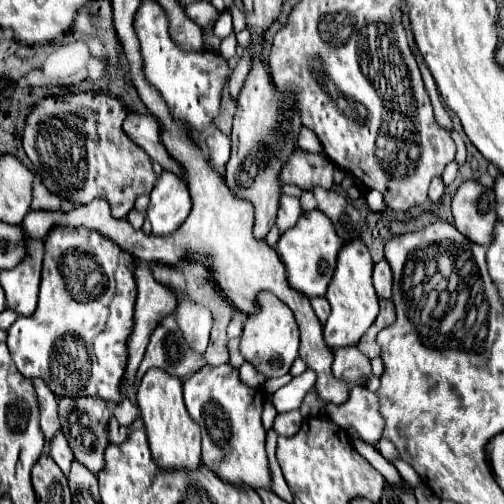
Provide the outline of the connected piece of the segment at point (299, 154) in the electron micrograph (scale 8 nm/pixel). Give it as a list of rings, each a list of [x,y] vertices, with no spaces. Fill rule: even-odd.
[[[295,148],[289,156],[287,164],[281,170],[281,180],[285,184],[295,184],[301,190],[313,190],[313,186],[331,188],[333,184],[333,170],[335,166],[327,160],[323,154],[305,152],[301,148]]]

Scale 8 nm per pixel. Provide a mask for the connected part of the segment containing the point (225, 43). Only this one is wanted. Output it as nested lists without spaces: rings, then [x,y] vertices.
[[[232,33],[221,41],[219,53],[220,55],[228,60],[236,55],[237,39],[236,35]]]

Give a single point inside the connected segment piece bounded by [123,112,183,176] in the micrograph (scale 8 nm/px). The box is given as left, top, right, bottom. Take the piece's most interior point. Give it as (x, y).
(141, 128)

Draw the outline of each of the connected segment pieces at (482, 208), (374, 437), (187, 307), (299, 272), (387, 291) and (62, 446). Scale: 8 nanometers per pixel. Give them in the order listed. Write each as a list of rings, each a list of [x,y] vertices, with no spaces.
[[[475,180],[461,184],[453,196],[453,220],[467,240],[489,246],[497,224],[495,192]]]
[[[351,388],[349,398],[343,404],[327,404],[327,414],[335,424],[343,428],[347,428],[347,424],[355,426],[361,440],[365,440],[371,446],[379,442],[381,432],[385,428],[377,396],[367,388]]]
[[[181,296],[177,310],[175,310],[175,320],[177,320],[187,344],[195,352],[203,354],[207,350],[209,332],[211,332],[211,324],[213,324],[211,312],[205,306],[193,302],[191,298]]]
[[[319,210],[303,212],[299,216],[299,222],[293,228],[289,228],[277,242],[279,256],[287,268],[289,284],[297,292],[303,292],[309,298],[325,296],[327,286],[329,286],[335,266],[337,266],[337,254],[339,254],[341,246],[343,246],[343,240],[337,236],[331,220],[327,220],[327,216],[323,212],[319,212]]]
[[[381,260],[379,264],[375,264],[375,270],[373,270],[373,286],[379,298],[391,298],[391,284],[393,284],[391,268],[385,260]]]
[[[59,432],[59,440],[55,440],[55,448],[51,448],[51,458],[61,468],[61,472],[67,476],[71,462],[73,462],[73,452],[71,452],[71,448],[69,448],[69,444],[61,432]]]

